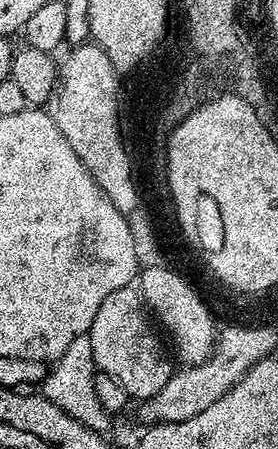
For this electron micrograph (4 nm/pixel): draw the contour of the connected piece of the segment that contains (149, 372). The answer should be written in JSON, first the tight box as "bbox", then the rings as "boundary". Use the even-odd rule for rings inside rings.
{"bbox":[87,285,174,401],"boundary":[[[129,285],[110,293],[110,297],[98,305],[98,317],[94,317],[87,333],[97,368],[114,377],[114,381],[118,381],[118,385],[122,385],[128,396],[136,401],[154,397],[154,393],[158,393],[162,385],[170,381],[174,370],[173,360],[170,355],[168,360],[155,330],[157,328],[150,322],[149,312],[139,290]]]}

